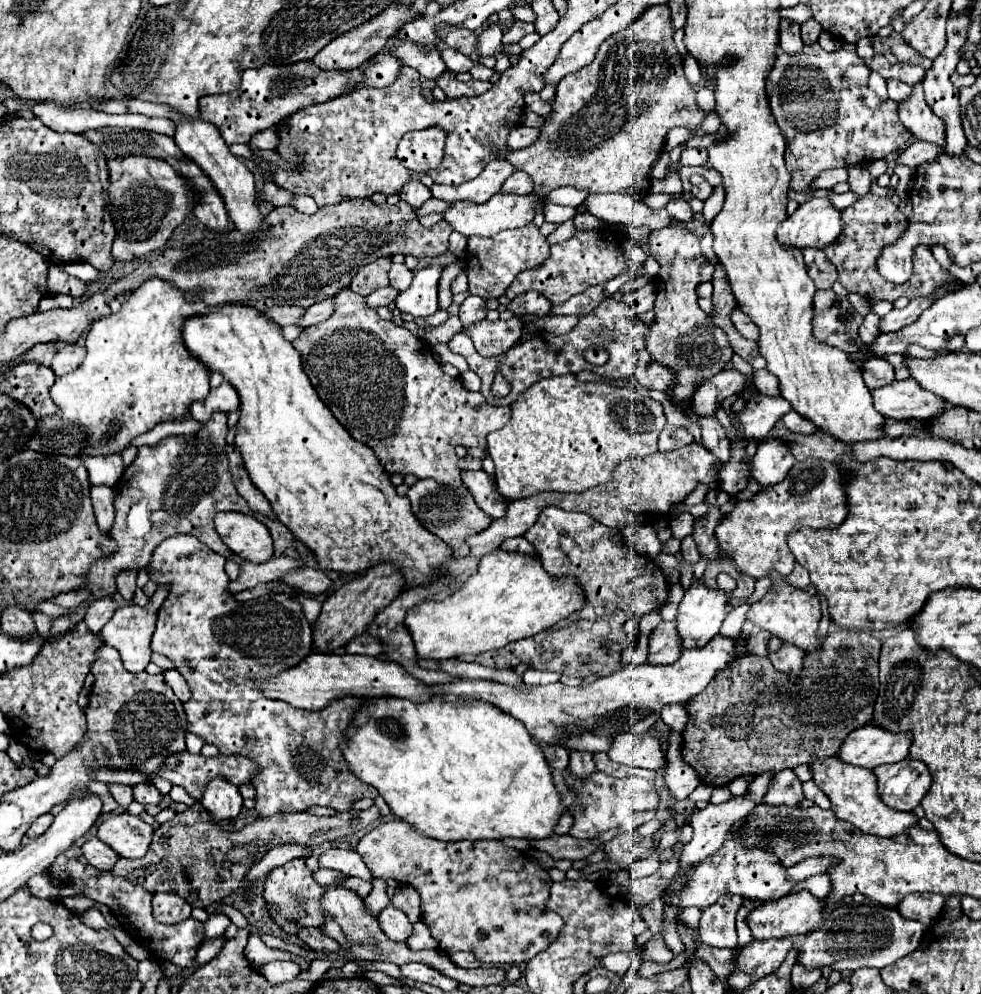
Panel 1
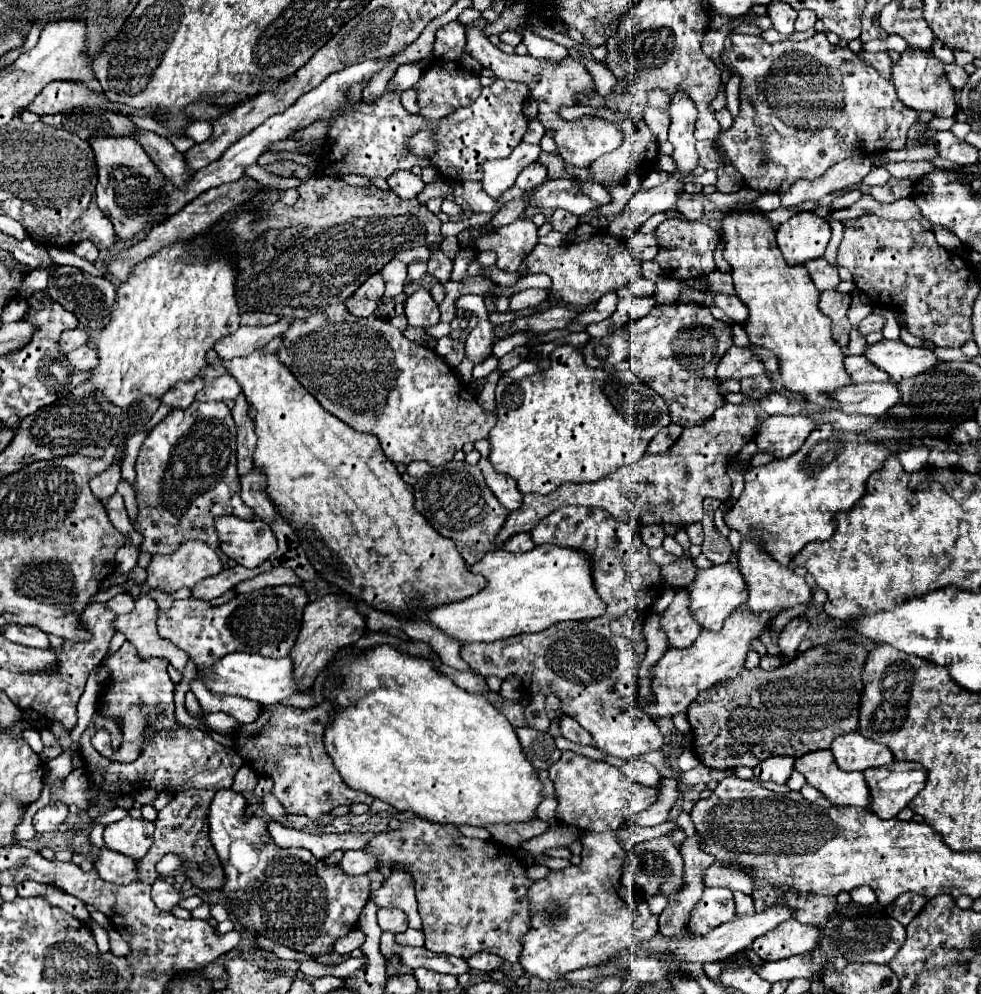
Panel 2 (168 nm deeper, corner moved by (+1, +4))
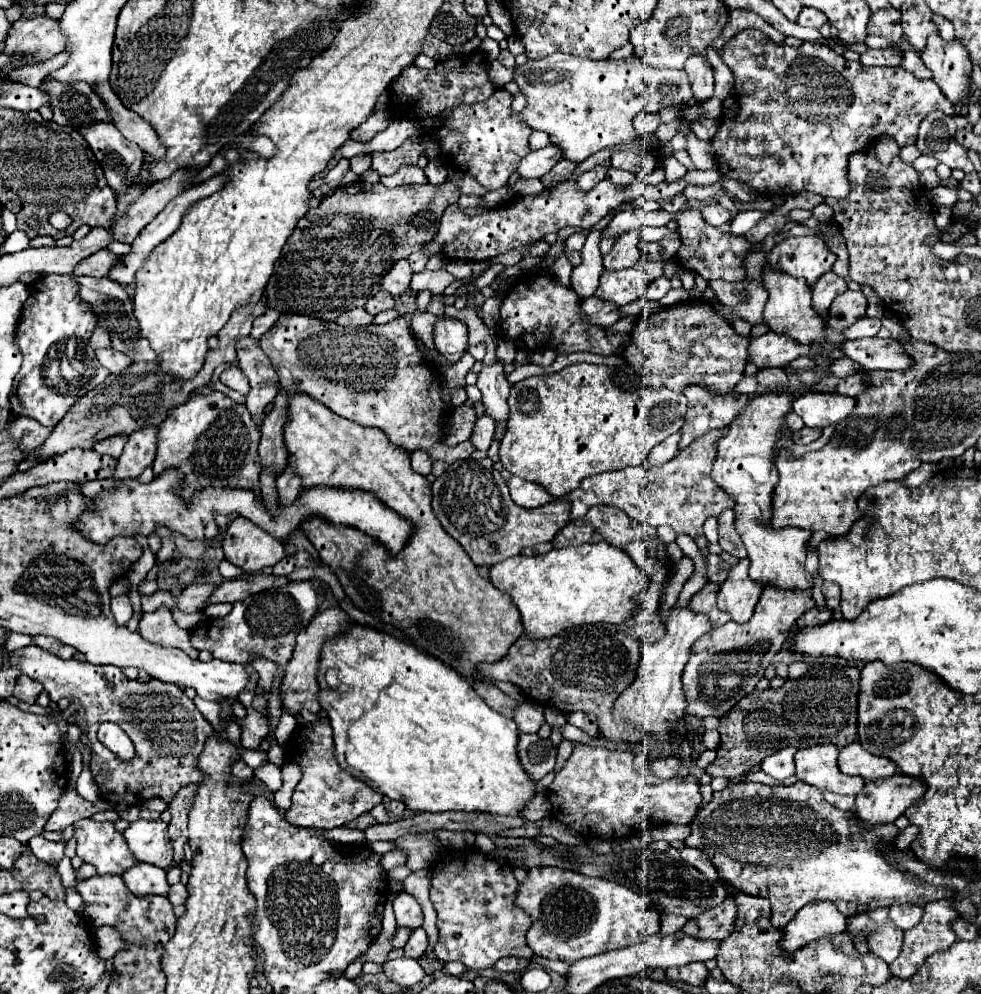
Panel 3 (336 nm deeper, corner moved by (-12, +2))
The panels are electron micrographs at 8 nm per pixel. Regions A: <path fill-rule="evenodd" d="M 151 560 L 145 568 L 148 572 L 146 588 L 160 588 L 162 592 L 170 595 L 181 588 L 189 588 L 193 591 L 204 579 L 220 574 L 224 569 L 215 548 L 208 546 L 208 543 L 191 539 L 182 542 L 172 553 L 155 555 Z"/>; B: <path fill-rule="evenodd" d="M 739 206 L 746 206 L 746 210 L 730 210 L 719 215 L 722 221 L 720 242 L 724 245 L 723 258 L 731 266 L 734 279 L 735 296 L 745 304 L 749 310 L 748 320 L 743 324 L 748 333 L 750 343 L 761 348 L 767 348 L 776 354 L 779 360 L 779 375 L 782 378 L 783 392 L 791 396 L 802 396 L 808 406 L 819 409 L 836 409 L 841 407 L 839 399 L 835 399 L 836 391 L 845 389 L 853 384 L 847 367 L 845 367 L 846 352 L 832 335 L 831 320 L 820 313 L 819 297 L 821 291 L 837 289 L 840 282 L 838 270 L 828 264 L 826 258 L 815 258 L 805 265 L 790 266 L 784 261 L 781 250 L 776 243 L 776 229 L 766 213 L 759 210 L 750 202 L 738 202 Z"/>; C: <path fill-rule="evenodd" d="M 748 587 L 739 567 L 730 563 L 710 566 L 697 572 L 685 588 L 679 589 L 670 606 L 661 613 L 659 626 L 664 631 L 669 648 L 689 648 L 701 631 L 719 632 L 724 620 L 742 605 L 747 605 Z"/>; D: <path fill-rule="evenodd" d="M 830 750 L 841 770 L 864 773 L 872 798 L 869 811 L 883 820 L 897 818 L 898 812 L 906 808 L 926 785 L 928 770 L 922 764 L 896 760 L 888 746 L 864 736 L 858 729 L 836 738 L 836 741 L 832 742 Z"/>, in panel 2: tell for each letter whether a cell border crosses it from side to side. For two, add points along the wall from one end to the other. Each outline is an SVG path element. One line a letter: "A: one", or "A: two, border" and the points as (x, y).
A: one
B: two, border (805, 265), (811, 281), (820, 291)
C: two, border (685, 588), (689, 612), (701, 630)
D: two, border (895, 759), (884, 765), (868, 767), (863, 772)

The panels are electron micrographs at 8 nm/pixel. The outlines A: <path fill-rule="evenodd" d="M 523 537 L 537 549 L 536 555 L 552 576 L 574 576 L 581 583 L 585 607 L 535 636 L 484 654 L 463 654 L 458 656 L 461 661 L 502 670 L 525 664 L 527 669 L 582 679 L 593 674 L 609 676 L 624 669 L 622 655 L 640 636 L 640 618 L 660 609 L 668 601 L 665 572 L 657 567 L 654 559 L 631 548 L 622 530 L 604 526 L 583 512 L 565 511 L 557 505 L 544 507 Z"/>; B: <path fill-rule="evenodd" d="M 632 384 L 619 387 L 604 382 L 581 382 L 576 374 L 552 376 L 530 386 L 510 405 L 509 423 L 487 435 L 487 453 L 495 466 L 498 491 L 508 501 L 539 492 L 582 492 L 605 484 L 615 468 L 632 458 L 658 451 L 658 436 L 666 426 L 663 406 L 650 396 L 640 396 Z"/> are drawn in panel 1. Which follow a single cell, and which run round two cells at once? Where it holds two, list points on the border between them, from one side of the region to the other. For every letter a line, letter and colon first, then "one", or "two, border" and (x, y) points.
A: one
B: one

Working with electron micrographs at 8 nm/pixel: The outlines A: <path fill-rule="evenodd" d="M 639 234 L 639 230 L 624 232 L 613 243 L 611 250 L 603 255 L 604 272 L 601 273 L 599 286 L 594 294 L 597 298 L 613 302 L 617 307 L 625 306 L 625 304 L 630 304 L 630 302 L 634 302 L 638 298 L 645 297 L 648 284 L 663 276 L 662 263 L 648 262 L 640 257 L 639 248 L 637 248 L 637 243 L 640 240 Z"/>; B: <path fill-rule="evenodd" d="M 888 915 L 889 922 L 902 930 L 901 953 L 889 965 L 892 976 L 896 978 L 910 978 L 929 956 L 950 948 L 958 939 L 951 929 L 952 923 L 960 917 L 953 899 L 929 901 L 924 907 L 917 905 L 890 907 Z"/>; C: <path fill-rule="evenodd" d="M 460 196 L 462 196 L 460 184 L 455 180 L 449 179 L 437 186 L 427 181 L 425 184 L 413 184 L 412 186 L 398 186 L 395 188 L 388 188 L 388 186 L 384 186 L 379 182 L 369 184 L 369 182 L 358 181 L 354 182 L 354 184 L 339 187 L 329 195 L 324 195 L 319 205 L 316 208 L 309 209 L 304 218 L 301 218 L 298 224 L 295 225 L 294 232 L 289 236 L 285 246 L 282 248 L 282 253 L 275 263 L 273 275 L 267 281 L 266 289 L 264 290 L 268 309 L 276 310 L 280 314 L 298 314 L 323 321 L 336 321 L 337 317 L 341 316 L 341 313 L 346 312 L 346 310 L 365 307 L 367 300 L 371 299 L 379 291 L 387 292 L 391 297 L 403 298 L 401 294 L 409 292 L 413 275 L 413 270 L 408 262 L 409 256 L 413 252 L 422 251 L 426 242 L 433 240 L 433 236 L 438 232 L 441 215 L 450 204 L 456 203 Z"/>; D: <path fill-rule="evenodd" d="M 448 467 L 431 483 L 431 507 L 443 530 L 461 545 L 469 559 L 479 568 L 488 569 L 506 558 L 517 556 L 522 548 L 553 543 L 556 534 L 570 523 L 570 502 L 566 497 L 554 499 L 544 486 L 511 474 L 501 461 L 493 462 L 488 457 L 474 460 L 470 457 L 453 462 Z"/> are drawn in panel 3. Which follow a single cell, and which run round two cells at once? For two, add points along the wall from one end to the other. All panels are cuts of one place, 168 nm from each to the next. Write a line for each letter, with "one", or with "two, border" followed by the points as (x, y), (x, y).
A: two, border (639, 256), (631, 267), (604, 271)
B: two, border (923, 907), (920, 919), (912, 927), (902, 931)
C: two, border (407, 259), (399, 259), (384, 274), (380, 280), (380, 290)
D: two, border (494, 462), (493, 466), (508, 487), (514, 503), (525, 508), (536, 508), (554, 499)

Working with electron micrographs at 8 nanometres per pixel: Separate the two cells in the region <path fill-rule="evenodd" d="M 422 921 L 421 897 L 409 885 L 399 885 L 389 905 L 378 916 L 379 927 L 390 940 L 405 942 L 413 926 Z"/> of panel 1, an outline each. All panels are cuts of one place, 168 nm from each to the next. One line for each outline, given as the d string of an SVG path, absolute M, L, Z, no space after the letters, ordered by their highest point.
M399 885L395 889L395 894L391 896L389 905L401 909L401 912L406 914L409 922L413 925L415 925L416 922L422 921L421 897L412 886Z
M387 905L378 916L379 927L390 940L405 942L411 936L413 924L401 909Z

